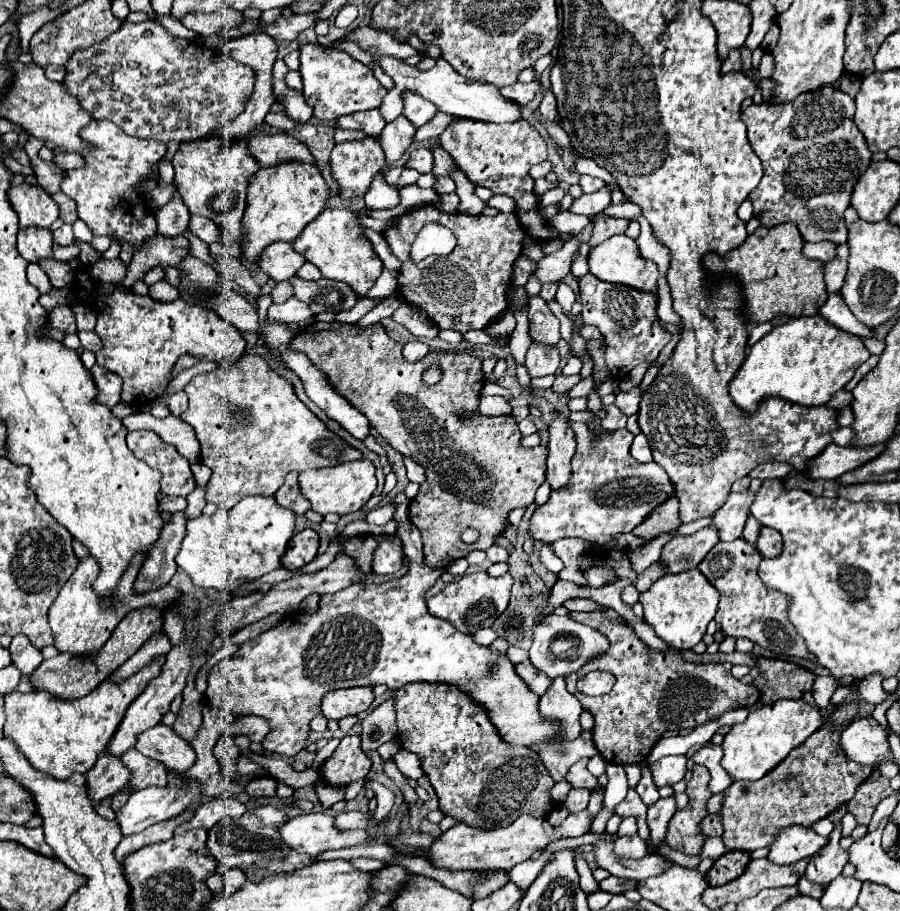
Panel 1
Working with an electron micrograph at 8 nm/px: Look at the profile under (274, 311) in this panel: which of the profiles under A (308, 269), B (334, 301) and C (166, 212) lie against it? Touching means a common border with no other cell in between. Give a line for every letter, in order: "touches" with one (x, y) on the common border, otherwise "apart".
A: apart
B: touches (305, 303)
C: apart

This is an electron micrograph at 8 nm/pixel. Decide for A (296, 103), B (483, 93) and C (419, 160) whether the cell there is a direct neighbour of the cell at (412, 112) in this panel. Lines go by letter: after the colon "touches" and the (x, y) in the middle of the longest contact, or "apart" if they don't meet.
A: apart
B: touches (419, 95)
C: apart

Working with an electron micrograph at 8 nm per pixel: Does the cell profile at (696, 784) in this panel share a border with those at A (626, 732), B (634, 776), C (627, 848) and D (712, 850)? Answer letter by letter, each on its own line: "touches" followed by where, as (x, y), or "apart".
A: apart
B: apart
C: apart
D: touches (701, 846)

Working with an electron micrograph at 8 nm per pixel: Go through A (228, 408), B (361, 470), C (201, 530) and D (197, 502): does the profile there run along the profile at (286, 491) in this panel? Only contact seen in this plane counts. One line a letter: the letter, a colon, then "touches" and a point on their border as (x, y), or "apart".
A: touches (284, 480)
B: touches (301, 492)
C: touches (283, 506)
D: apart

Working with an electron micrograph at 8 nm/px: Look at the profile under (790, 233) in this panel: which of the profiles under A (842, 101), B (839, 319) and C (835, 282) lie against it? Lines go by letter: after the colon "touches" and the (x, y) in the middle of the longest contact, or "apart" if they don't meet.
A: touches (785, 222)
B: touches (822, 303)
C: touches (824, 278)

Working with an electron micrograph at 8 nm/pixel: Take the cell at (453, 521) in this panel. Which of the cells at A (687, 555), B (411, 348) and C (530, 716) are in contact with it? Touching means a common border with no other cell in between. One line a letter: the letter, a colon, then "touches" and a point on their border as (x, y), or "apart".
A: apart
B: touches (416, 361)
C: touches (421, 541)

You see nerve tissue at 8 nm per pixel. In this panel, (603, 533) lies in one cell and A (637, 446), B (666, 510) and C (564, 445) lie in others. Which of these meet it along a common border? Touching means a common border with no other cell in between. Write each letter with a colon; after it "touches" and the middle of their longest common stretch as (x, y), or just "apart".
A: touches (634, 457)
B: touches (651, 511)
C: touches (571, 458)

